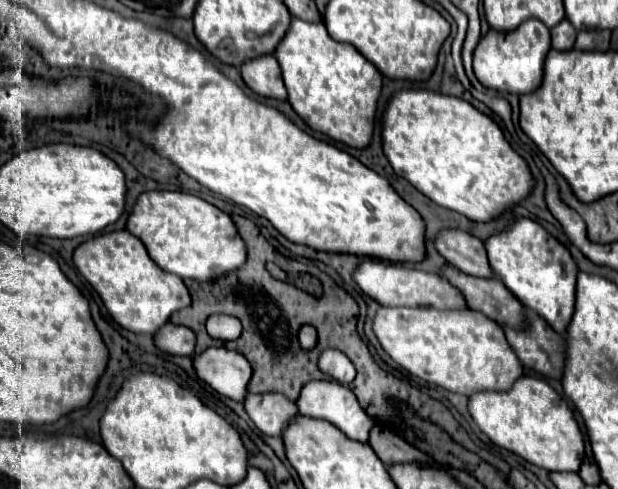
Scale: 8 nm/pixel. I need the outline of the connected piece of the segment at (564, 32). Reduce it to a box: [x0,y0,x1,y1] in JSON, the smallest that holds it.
[552,19,576,51]

